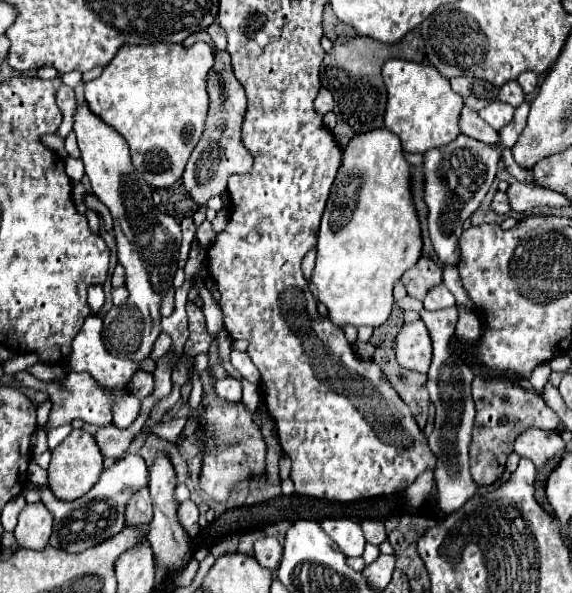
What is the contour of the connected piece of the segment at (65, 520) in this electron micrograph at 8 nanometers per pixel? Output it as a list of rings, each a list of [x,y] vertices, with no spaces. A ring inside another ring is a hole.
[[[127,453],[125,457],[117,459],[109,469],[105,469],[101,473],[97,485],[93,485],[93,489],[89,489],[89,493],[75,499],[73,503],[57,501],[57,497],[53,497],[53,493],[47,487],[35,485],[37,491],[41,493],[41,501],[49,507],[49,511],[55,517],[49,547],[55,547],[55,549],[67,551],[67,553],[81,553],[81,551],[95,547],[101,541],[117,535],[123,529],[127,499],[135,491],[145,487],[147,483],[149,483],[149,475],[147,475],[147,465],[145,465],[143,457]]]

